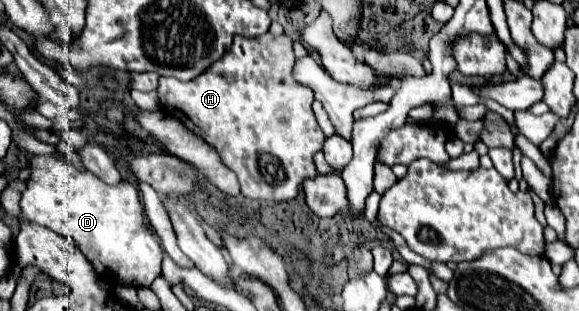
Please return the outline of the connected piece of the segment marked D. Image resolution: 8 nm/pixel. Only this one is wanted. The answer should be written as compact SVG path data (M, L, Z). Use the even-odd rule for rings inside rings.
M35 155L29 159L27 167L31 173L19 195L19 207L27 221L39 223L73 241L73 245L85 255L103 281L127 287L149 287L161 275L161 243L159 237L149 229L139 191L133 183L119 181L119 185L107 185L91 171L75 169L65 161L63 155Z

